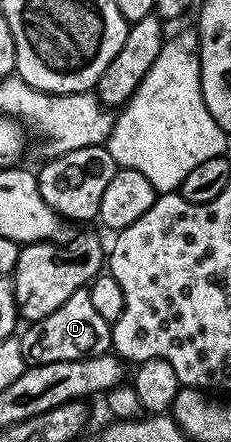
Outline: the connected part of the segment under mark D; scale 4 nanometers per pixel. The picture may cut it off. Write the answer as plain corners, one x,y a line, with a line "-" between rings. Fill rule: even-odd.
87,288
76,289
58,311
46,315
41,321
33,321
20,337
20,346
25,362
29,366
48,363
62,363
64,360
90,359
109,352
112,343
110,323
98,315
90,303

